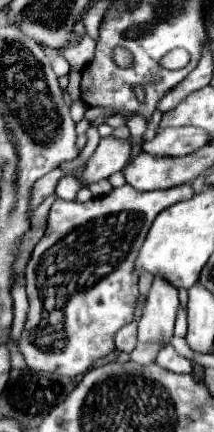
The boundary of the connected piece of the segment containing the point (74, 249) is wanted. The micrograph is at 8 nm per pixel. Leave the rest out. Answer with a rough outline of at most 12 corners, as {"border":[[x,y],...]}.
{"border":[[190,185],[54,201],[18,349],[76,377],[134,321],[134,261]]}

